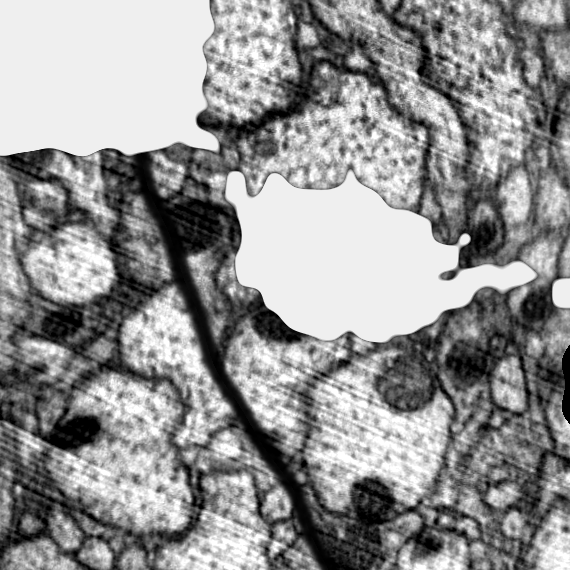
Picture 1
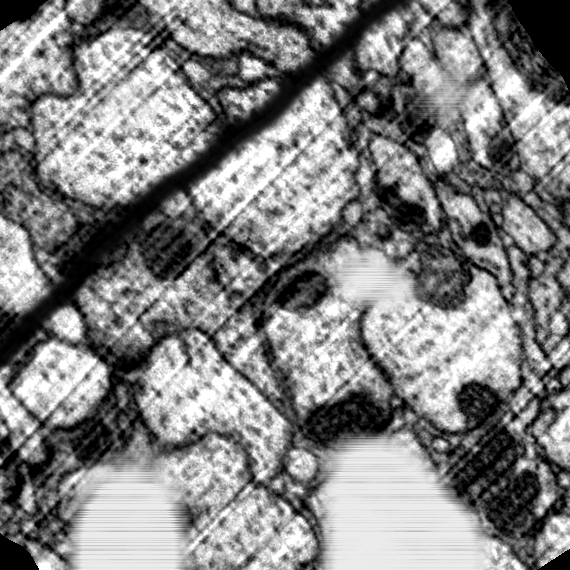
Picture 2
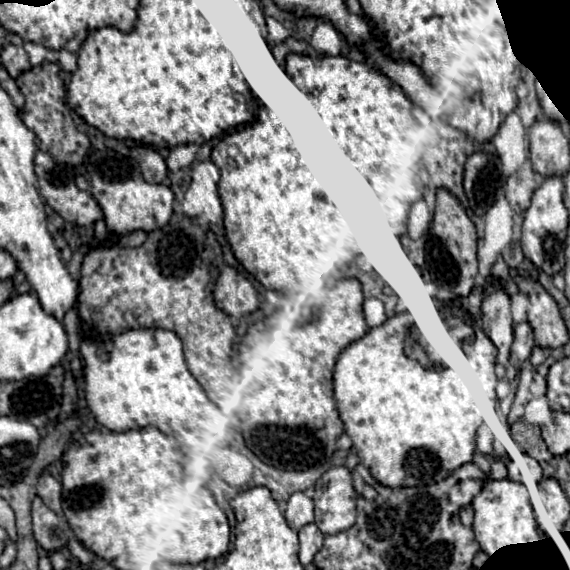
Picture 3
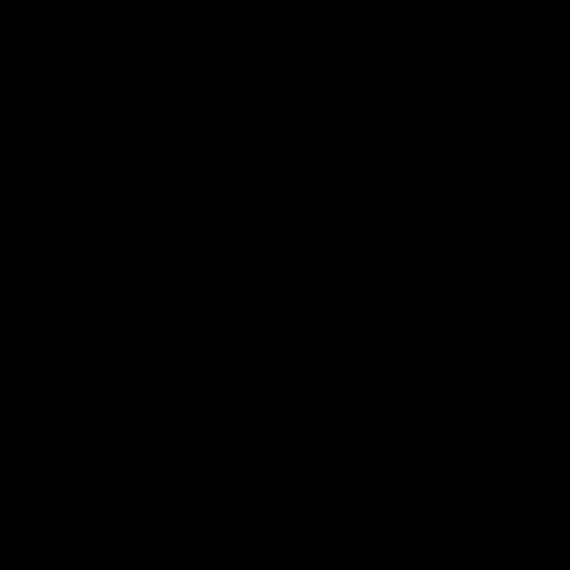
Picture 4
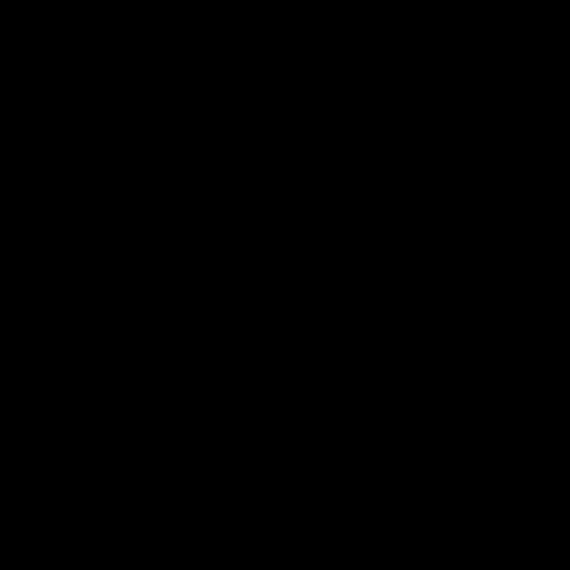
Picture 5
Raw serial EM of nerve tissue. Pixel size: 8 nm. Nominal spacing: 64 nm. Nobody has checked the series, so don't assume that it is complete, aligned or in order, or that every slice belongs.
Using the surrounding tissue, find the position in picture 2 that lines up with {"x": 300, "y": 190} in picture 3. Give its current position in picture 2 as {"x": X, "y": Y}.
{"x": 256, "y": 147}

